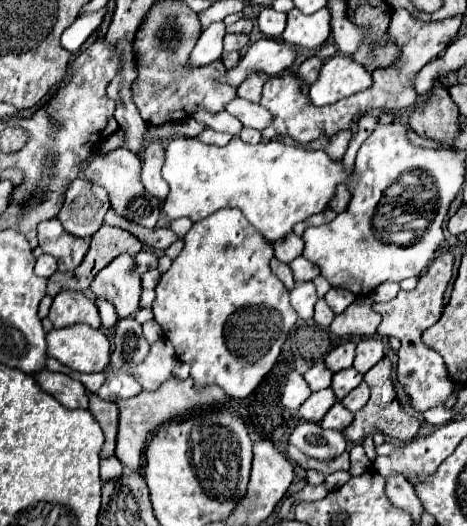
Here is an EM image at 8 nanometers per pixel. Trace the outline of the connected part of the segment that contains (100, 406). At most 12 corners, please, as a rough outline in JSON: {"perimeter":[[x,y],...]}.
{"perimeter":[[88,391],[88,411],[104,431],[100,457],[114,455],[118,407]]}

